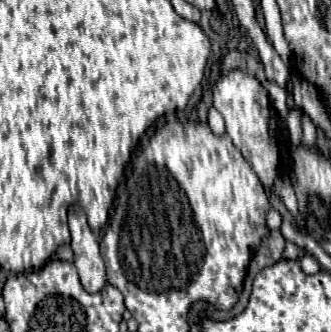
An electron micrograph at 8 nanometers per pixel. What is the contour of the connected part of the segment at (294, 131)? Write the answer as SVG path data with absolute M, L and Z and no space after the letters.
M295 107L289 111L289 115L285 117L285 133L289 133L289 145L293 145L293 149L301 143L301 109Z

